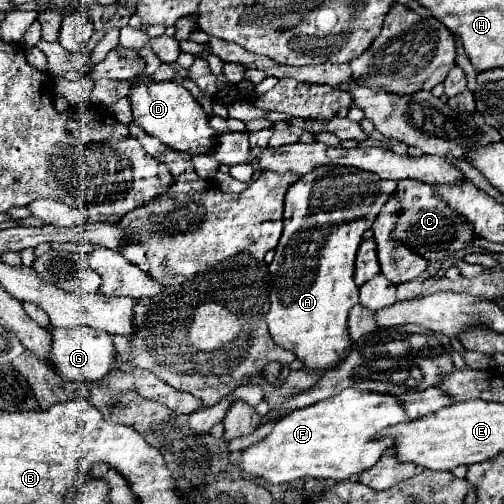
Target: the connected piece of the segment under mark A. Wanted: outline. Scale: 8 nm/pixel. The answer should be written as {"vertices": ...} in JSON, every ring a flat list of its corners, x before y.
{"vertices":[[315,167,313,171,301,175,297,179,297,183,291,183,289,185,289,191,285,191,285,211,283,211,283,235,279,239,279,245,275,247,275,259,273,263,269,265,269,273,271,273,271,291,269,291,269,301,271,301,271,309,266,315,266,322,268,325,269,333,277,345,281,345,283,349,289,349,293,351,303,363,305,363,305,369,307,371,313,371,313,369,329,369,333,367,339,359,341,359,341,351,345,351,347,347,353,345,353,341,349,339,349,333,347,333,347,313,353,305,357,305,359,301,359,287,357,283,353,281,353,263,355,263,355,253,357,253,357,247,361,243,361,235,365,229,371,227,373,219,377,217,377,213,381,211,387,195,391,191,397,189,397,183,395,181,385,181,381,179,379,175,375,173,369,173,369,171,363,171,363,169,355,169,355,167]]}

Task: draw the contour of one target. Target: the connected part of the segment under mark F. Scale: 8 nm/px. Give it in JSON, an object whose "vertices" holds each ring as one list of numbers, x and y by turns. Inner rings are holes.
{"vertices":[[345,389,337,397,295,409,281,417,273,431,261,441,241,451,239,465,245,473,261,477,271,485,291,483,295,479,349,479,377,463,387,447,393,445,391,437,375,439,375,435,389,427,409,421,393,395]]}

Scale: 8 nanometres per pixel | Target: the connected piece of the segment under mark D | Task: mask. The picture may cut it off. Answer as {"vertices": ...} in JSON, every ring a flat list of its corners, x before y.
{"vertices":[[139,75,131,81,127,99,131,103,135,125,143,127,149,135,163,141,175,151,185,153,209,153,215,143,215,129,207,125,207,113,193,99,193,95,177,81,159,81,155,83,147,75]]}

